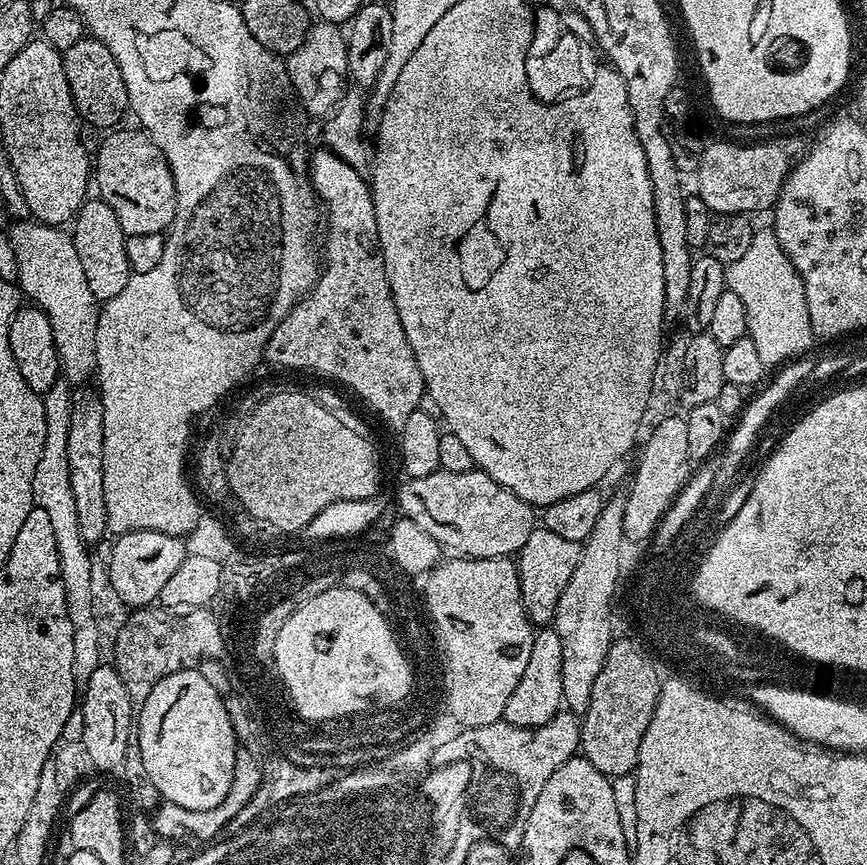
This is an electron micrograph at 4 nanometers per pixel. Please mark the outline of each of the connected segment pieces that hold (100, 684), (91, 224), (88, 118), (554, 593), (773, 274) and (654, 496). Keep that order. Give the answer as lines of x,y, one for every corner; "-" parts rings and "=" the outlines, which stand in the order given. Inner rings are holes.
103,666
90,674
83,685
78,710
82,714
82,741
90,754
94,769
112,772
116,768
117,771
126,758
126,746
134,736
134,706
115,667
=
99,198
85,199
84,205
77,210
70,224
70,235
74,242
74,250
78,250
78,262
82,262
82,274
86,274
87,285
94,294
94,298
103,302
114,298
114,294
122,294
122,286
126,286
128,277
128,263
126,262
126,239
122,226
118,226
118,218
114,218
114,210
106,206
106,202
=
85,35
70,50
62,53
64,57
64,74
74,98
76,112
85,125
93,124
96,128
112,130
121,123
120,120
129,111
126,82
122,82
122,70
114,62
114,54
102,46
93,36
=
543,526
533,528
530,538
526,538
526,546
522,546
515,565
520,571
520,593
524,609
533,625
551,625
558,606
558,598
562,598
566,582
570,582
574,566
578,566
581,547
581,542
570,542
558,534
550,534
550,530
=
756,230
753,241
747,247
746,254
733,264
727,265
727,291
738,294
746,306
747,336
754,342
765,366
783,365
785,362
795,361
803,357
804,352
814,341
814,333
810,326
810,314
806,308
806,290
802,278
794,270
790,258
782,250
775,231
=
671,414
664,421
659,422
658,426
654,426
652,432
647,433
646,441
639,449
640,461
636,464
636,473
632,476
632,485
628,488
628,496
623,497
624,502
624,517
622,518
622,526
624,527
624,538
629,545
640,544
651,541
656,533
656,528
660,525
660,520
667,513
667,510
672,505
672,501
676,499
680,491
693,471
694,462
690,458
690,449
686,442
686,419
683,415

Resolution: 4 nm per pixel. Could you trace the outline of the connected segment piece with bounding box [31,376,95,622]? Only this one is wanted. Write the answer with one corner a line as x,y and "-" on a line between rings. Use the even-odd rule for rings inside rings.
59,376
50,389
43,394
46,421
45,443
42,445
41,457
34,470
31,498
33,507
45,510
53,526
54,542
58,549
59,574
62,578
63,593
66,594
67,612
72,612
72,608
76,608
76,612
80,612
80,622
82,622
82,620
95,619
91,595
91,587
95,581
92,576
92,562
88,554
89,547
80,536
78,515
70,486
67,446
70,416
74,410
70,388
72,388
71,383

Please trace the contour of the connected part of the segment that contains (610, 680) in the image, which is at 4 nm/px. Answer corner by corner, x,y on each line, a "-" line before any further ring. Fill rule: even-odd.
613,639
606,654
606,662
602,670
598,670
598,678
594,678
594,690
590,690
590,706
582,713
580,720
579,751
590,762
590,766
597,768
603,776
613,778
635,773
638,750
642,746
646,726
650,726
650,718
656,709
661,687
662,676
656,673
647,650
636,640

